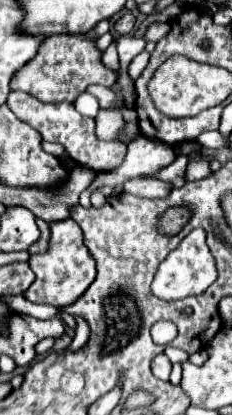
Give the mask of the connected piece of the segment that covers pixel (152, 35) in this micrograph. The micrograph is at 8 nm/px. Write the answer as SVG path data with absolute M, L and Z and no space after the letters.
M153 23L145 32L144 38L147 42L157 43L160 39L166 36L170 31L170 24L168 23Z

